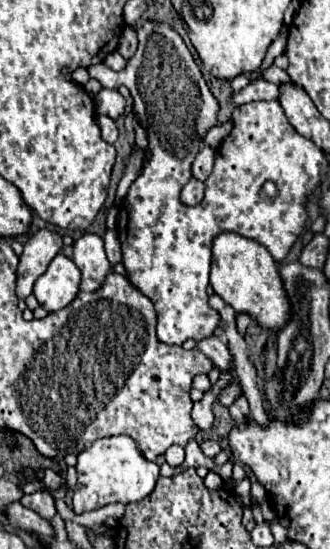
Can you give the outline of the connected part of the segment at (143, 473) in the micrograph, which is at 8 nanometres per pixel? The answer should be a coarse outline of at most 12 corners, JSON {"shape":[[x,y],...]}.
{"shape":[[130,436],[78,454],[74,512],[146,498],[160,466]]}

